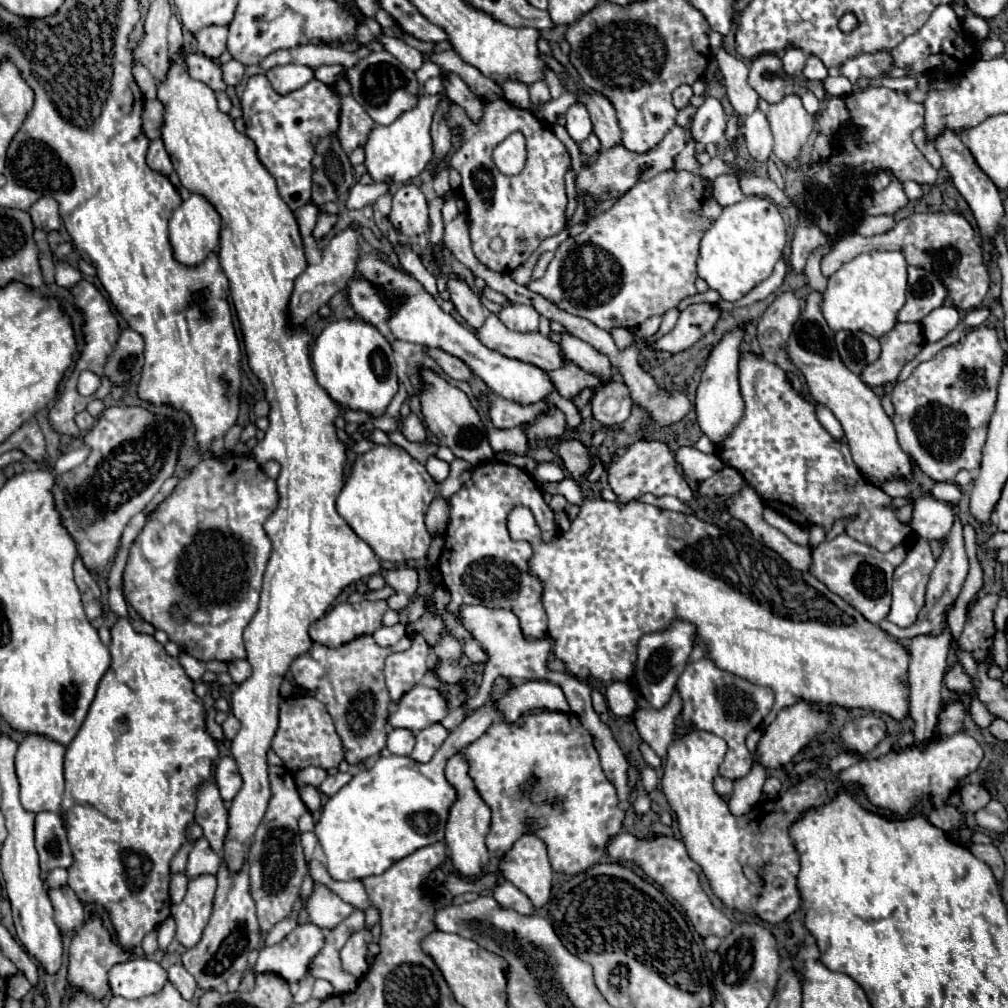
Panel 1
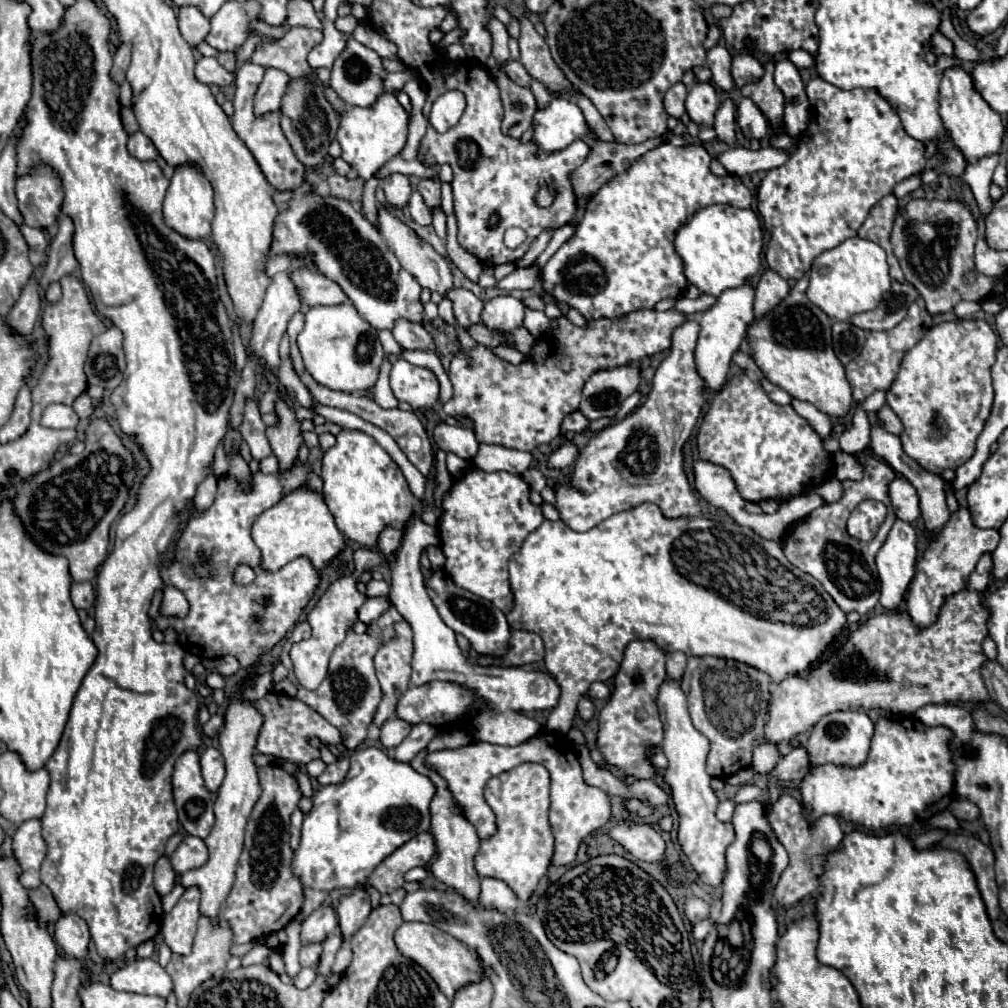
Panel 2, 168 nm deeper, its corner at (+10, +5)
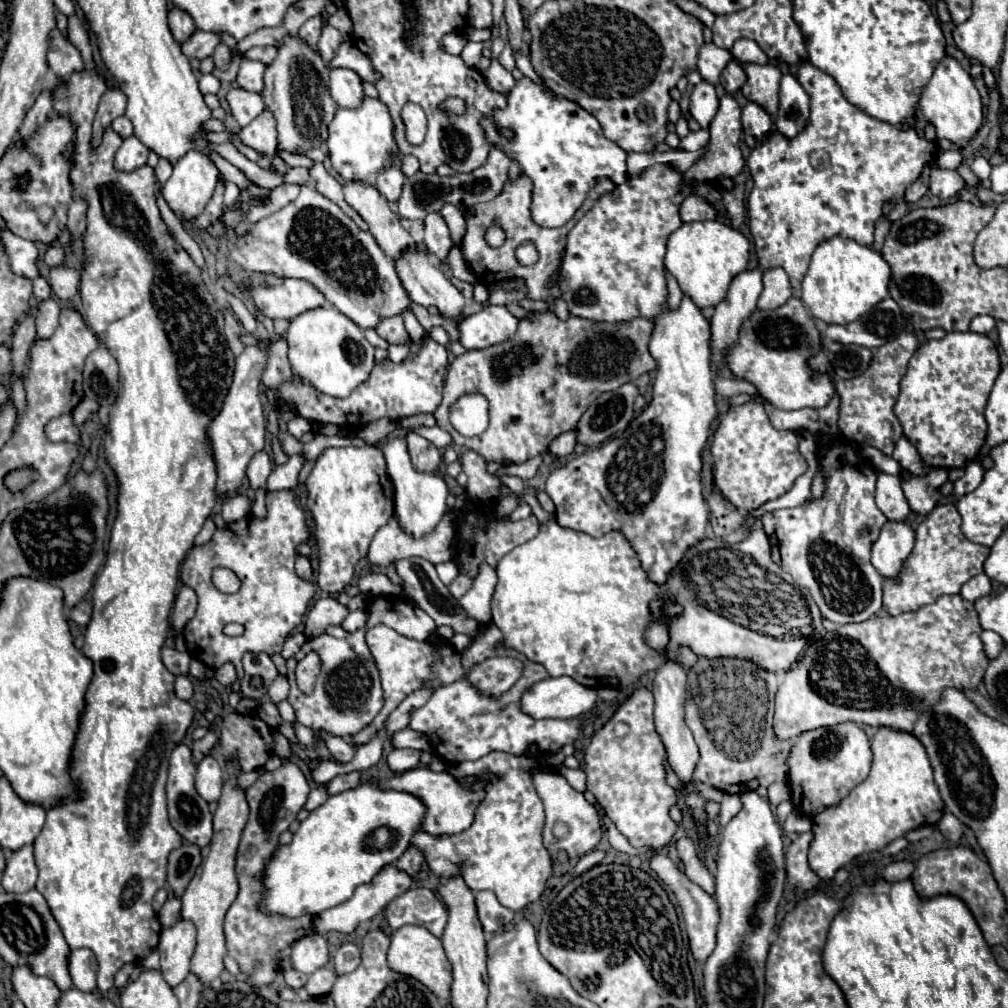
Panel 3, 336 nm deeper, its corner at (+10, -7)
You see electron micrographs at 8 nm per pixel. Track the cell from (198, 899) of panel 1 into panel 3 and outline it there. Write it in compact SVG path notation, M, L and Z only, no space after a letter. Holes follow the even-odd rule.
M180 920L176 926L162 930L158 952L160 952L160 972L170 988L178 986L190 972L190 958L194 954L194 924Z

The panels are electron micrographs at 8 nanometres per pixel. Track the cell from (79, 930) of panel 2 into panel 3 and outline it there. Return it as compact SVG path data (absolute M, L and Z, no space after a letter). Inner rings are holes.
M88 948L70 952L70 976L78 990L94 992L96 972L98 972L98 962L96 962L94 952L90 952Z

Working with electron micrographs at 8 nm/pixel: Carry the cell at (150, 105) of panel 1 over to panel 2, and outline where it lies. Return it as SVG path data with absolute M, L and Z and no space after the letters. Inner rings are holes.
M132 106L122 108L122 122L124 122L124 128L126 128L128 134L134 134L134 132L140 130L140 126L138 126L138 122L136 122L136 116L134 116L134 112L132 112Z

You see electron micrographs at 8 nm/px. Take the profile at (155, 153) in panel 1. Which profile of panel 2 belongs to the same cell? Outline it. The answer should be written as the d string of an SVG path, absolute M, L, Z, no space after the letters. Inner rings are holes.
M136 132L130 136L128 152L138 160L156 160L158 158L158 150L154 148L152 140L148 136L144 136L142 132Z

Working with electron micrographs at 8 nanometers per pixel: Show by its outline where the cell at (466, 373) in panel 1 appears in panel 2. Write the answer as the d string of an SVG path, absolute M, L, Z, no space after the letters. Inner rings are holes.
M398 320L392 334L394 334L396 342L406 350L424 350L424 352L434 352L440 356L432 334L420 324L410 324L408 320Z

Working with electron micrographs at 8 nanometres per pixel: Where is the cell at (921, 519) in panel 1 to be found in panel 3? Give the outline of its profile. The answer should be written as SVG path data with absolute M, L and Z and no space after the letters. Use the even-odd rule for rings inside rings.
M878 474L876 482L876 504L888 520L906 520L910 506L902 492L902 480L890 474Z

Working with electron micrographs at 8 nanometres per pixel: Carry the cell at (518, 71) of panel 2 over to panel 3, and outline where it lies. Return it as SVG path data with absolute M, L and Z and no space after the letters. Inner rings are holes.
M492 58L492 64L490 64L488 74L486 74L486 84L488 84L488 88L492 88L496 92L506 94L514 86L514 78L508 70L504 70L500 66L500 62L496 58Z

